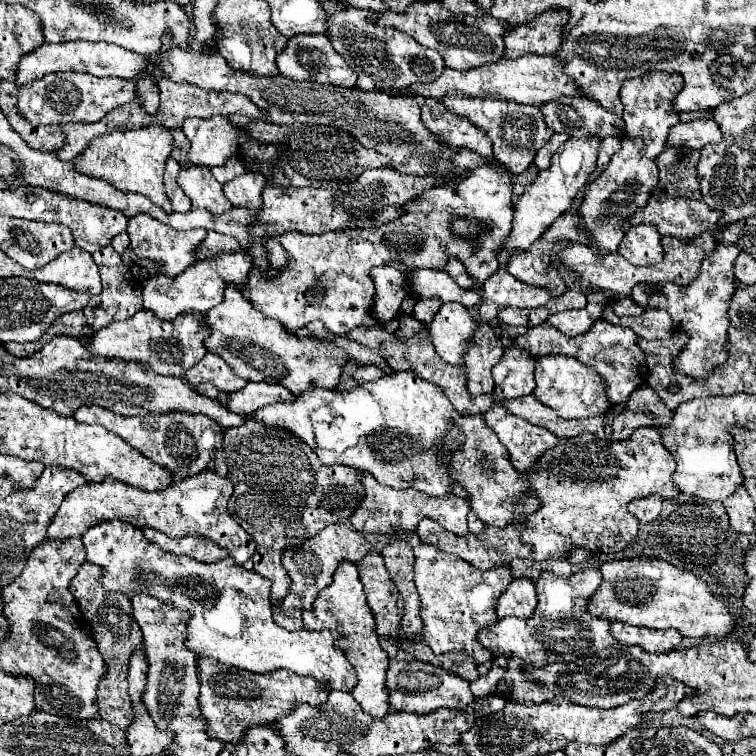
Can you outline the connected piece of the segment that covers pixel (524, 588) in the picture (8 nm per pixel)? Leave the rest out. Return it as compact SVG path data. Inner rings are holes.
M514 579L512 585L500 595L500 601L496 605L498 619L502 617L520 617L530 619L536 609L538 597L534 591L534 585L528 579Z

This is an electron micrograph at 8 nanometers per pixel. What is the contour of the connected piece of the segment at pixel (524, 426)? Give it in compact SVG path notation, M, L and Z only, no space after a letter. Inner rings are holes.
M506 407L488 409L488 413L484 413L484 419L508 449L510 459L514 459L516 471L522 473L530 473L540 455L544 455L544 451L556 447L558 443L554 433L548 433L546 429L512 415Z

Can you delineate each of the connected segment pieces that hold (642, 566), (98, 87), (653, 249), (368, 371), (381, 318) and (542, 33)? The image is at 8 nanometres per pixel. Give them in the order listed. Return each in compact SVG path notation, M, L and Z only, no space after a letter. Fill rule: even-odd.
M634 557L604 563L602 585L596 591L596 597L592 597L592 601L588 603L588 611L596 617L624 621L628 625L648 629L674 627L690 639L724 639L734 631L736 625L730 607L724 601L716 599L700 577L652 557Z
M60 71L44 75L38 81L20 85L18 109L32 125L64 125L64 123L94 123L100 121L116 105L124 105L136 97L134 81L122 77L94 77L88 73Z
M636 225L624 233L618 253L626 257L632 265L658 265L662 261L660 235L654 225Z
M362 365L360 369L354 369L354 373L352 373L352 379L358 385L368 383L368 381L376 381L380 377L384 377L384 371L380 367L376 367L376 365Z
M389 266L372 267L370 277L376 285L372 317L378 323L392 321L406 295L406 277L404 277L404 273Z
M548 9L534 21L506 33L504 59L518 59L522 55L556 55L568 19L568 9Z

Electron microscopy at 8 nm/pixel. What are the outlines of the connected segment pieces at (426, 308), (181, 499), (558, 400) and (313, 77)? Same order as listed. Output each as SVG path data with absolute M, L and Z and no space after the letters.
M436 297L418 299L418 303L414 305L414 313L412 313L412 315L414 315L418 321L422 321L422 323L430 325L430 323L432 323L432 319L434 319L434 315L438 313L440 305L442 305L442 301L440 301L440 299L436 299Z
M202 471L198 475L186 477L184 481L172 483L168 489L160 493L148 493L130 485L124 485L116 479L106 479L100 485L82 485L80 489L72 491L60 505L58 513L54 515L52 523L48 525L50 539L68 539L80 537L86 529L108 521L108 519L122 519L134 527L152 527L156 531L166 533L168 537L184 537L184 535L204 535L218 543L220 547L228 549L236 563L248 561L256 553L256 543L252 535L244 531L244 527L234 521L228 513L226 505L232 497L232 483L214 471Z
M566 355L536 357L534 375L536 375L534 397L546 407L560 413L560 417L590 417L608 413L612 409L612 403L608 401L606 395L606 383L602 381L602 377L574 357Z
M296 35L288 41L286 49L276 57L280 73L292 81L314 81L314 83L330 83L336 87L354 87L356 73L346 65L340 53L334 51L330 39L326 35Z

